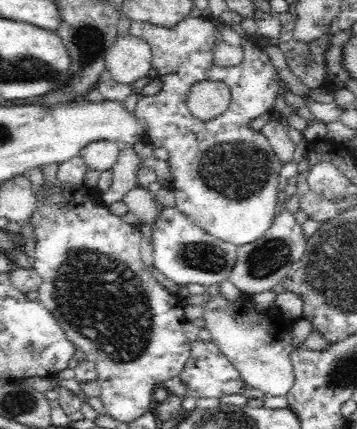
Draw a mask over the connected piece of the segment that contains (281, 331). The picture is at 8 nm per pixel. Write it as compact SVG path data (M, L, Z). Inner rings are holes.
M220 294L211 297L202 306L205 328L211 334L211 341L229 358L247 386L258 388L270 396L286 396L295 380L289 354L298 348L293 344L291 333L296 320L285 318L276 304L272 304L266 312L259 310L247 295L241 295L236 302L229 302ZM246 302L251 302L252 307L250 311L244 312L242 308Z

